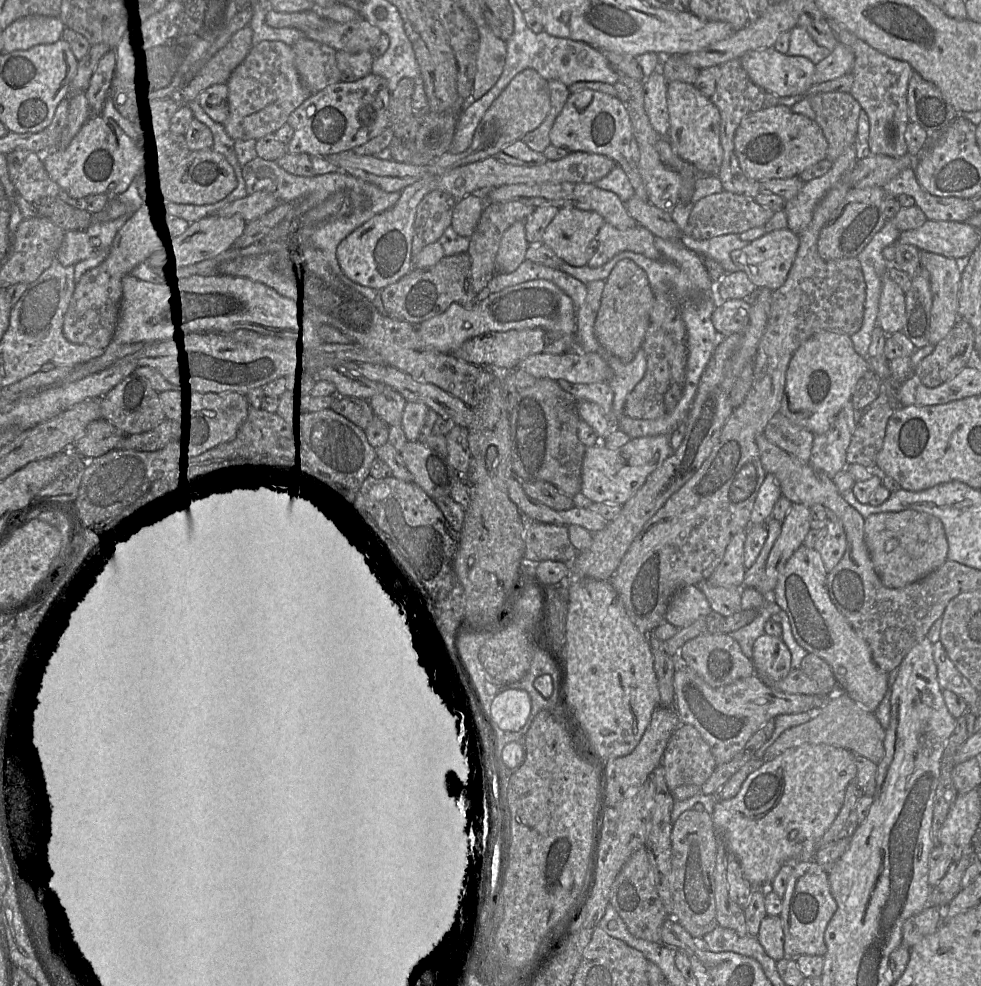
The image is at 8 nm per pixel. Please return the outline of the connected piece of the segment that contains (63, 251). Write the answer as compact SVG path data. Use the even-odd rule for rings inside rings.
M86 230L66 231L61 246L57 252L56 258L63 266L70 266L79 261L94 257L97 255L97 247L92 245L91 237Z

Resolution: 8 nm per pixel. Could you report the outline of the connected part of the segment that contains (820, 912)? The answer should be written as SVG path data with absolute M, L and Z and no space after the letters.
M814 860L795 863L780 914L784 931L785 957L793 959L801 955L824 957L827 952L825 930L837 908L837 902L831 893L828 873Z

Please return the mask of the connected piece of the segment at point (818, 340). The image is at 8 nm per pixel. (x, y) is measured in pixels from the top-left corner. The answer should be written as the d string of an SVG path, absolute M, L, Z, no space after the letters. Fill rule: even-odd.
M832 331L818 332L798 348L790 361L780 411L814 435L824 434L843 406L852 399L859 379L869 371L868 359L855 351L851 336Z

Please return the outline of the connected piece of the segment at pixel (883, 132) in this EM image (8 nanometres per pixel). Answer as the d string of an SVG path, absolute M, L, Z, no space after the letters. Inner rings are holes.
M827 20L838 41L850 47L855 55L851 71L854 82L850 93L858 101L869 119L870 132L867 152L893 158L904 156L908 152L905 132L910 122L907 91L909 80L914 71L913 68L905 61L891 58L874 49L835 20Z

